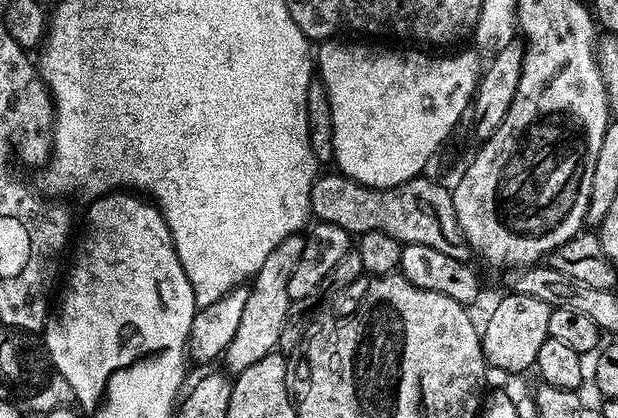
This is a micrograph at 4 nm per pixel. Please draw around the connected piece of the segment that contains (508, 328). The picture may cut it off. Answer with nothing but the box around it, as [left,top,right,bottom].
[480,292,552,372]

